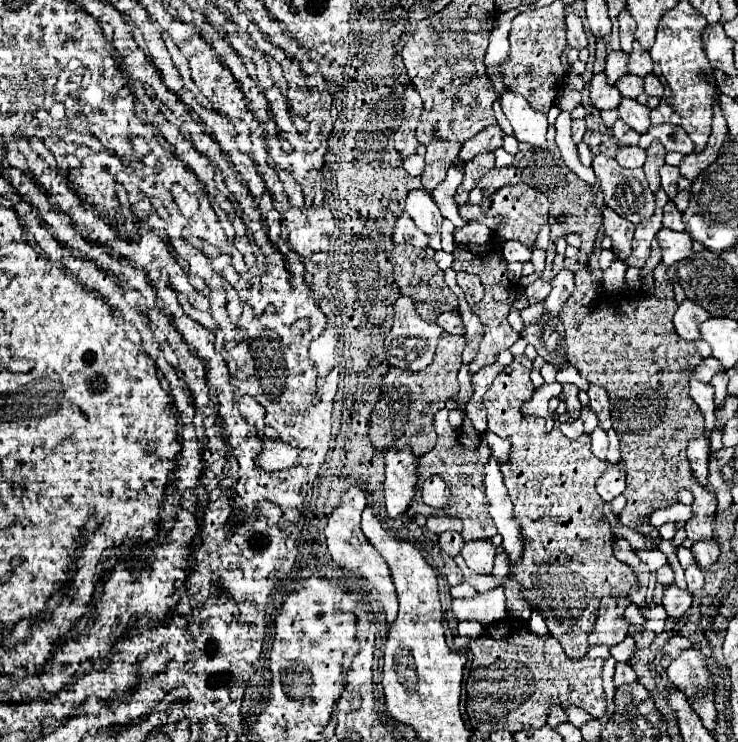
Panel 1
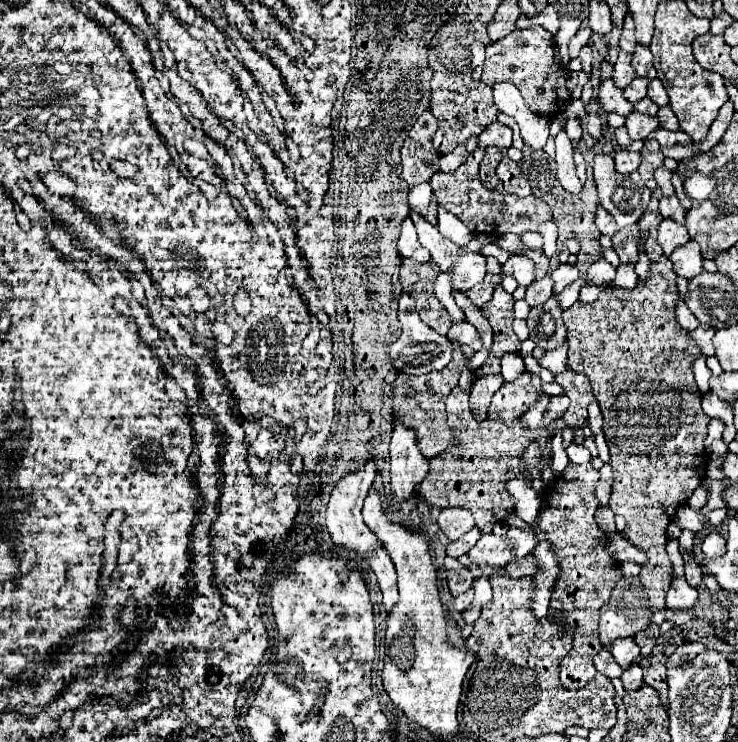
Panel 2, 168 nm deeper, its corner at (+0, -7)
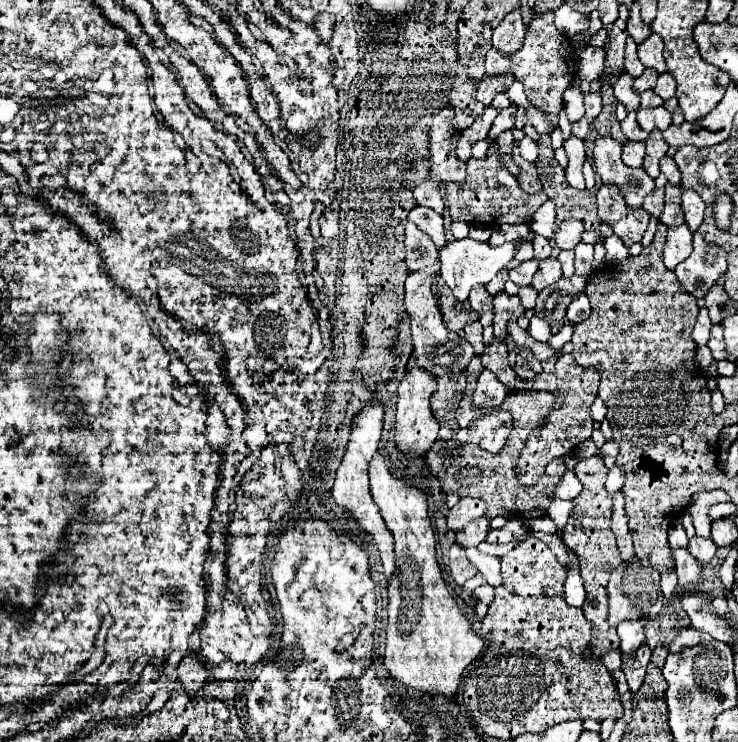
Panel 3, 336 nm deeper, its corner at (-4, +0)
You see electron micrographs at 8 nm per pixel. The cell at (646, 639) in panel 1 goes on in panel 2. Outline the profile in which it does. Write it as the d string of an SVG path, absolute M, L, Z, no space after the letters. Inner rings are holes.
M650 625L648 629L642 629L640 633L634 635L638 647L642 649L642 657L646 657L646 655L654 649L658 637L660 637L660 627L658 627L658 625Z

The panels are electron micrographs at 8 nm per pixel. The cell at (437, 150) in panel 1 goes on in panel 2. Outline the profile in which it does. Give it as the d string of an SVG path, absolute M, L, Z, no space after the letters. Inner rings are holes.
M476 137L466 139L466 141L460 143L452 153L442 155L442 159L440 159L440 167L442 167L444 171L454 171L454 169L458 169L458 167L466 161L466 157L468 157L476 147L478 147L478 139L476 139Z

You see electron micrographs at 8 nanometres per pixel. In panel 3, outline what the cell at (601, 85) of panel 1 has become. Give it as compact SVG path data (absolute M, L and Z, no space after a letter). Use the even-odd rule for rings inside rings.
M622 74L612 84L614 96L618 98L618 102L622 102L626 106L626 110L638 110L640 108L640 96L632 90L632 82L634 82L634 78L630 74Z

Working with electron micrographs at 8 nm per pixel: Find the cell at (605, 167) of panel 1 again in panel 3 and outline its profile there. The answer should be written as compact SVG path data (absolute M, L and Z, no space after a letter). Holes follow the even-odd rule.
M596 138L594 146L594 168L602 178L602 184L614 184L620 188L630 210L642 206L644 198L652 194L654 180L644 172L644 168L630 168L620 160L622 144L614 138Z

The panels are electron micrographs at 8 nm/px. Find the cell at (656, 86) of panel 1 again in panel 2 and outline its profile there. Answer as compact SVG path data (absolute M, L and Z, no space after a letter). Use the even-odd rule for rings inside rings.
M652 79L650 81L650 85L648 85L648 97L656 103L656 105L668 105L668 93L666 93L666 89L664 89L664 85L662 85L662 81L660 79Z

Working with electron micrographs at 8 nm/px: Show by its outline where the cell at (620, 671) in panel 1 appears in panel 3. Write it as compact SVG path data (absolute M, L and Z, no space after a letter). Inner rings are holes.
M642 644L634 654L622 656L622 670L626 674L626 680L632 692L636 692L642 686L648 662L650 662L650 648L646 644Z

